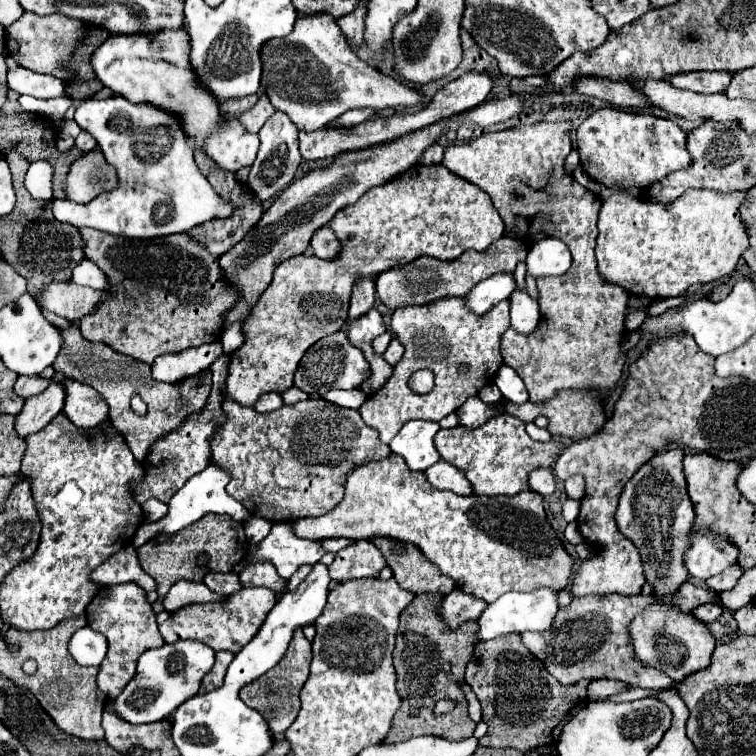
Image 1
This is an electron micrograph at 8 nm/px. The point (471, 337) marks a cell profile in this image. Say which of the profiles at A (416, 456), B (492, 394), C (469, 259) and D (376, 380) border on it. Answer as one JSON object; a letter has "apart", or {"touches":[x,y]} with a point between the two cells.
{"A":{"touches":[410,420]},"B":{"touches":[483,387]},"C":{"touches":[429,303]},"D":{"touches":[383,383]}}

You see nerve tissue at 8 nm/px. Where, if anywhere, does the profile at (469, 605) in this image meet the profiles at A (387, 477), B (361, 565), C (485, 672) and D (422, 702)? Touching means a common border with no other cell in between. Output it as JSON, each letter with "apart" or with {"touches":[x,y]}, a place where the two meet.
{"A":{"touches":[471,595]},"B":"apart","C":"apart","D":{"touches":[445,619]}}

